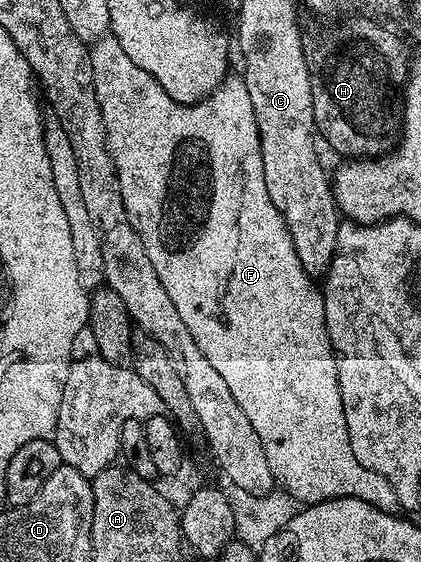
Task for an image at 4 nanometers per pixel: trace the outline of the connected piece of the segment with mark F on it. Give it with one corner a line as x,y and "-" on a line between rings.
112,35
101,37
92,42
89,49
91,59
91,75
95,79
95,95
99,99
99,111
103,111
103,127
105,138
111,151
111,159
115,163
115,171
119,175
119,191
123,191
123,207
127,207
127,219
131,219
131,227
139,235
145,248
147,259
151,259
151,267
155,267
155,275
159,275
159,283
163,283
163,291
175,303
175,311
179,311
179,319
191,331
191,339
199,343
207,363
223,375
223,383
227,383
231,395
235,395
235,403
243,407
243,415
251,419
251,427
255,427
255,435
259,435
259,443
263,443
263,451
267,455
267,463
273,472
273,480
282,490
285,490
300,503
316,503
330,501
336,497
358,497
388,513
398,508
395,491
391,491
391,483
383,475
363,467
359,459
351,452
351,439
347,435
347,419
343,415
343,395
339,395
339,375
337,374
337,359
333,356
331,339
325,322
325,295
320,288
313,286
314,278
299,263
299,255
295,255
295,243
291,243
289,224
271,201
267,191
267,183
263,175
263,155
259,127
255,123
255,107
251,107
251,91
247,91
244,76
226,76
225,80
208,97
193,105
180,105
173,101
167,91
139,63
131,63
127,51
119,47
119,39

